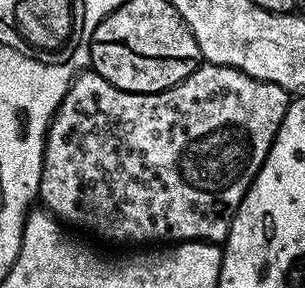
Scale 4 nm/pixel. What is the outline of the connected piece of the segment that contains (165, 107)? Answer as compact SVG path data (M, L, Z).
M201 63L200 67L194 69L182 82L161 92L118 90L97 72L81 71L72 81L72 85L68 87L67 94L56 107L56 113L48 124L48 135L44 146L44 165L40 175L39 203L44 203L41 205L65 225L73 224L76 228L89 228L98 239L109 240L112 244L156 246L161 242L203 240L209 244L223 245L224 241L228 239L228 231L234 214L270 150L270 146L278 134L278 126L282 126L282 118L286 114L289 103L289 89L265 80L253 80L245 72L239 72L236 68L225 64Z

